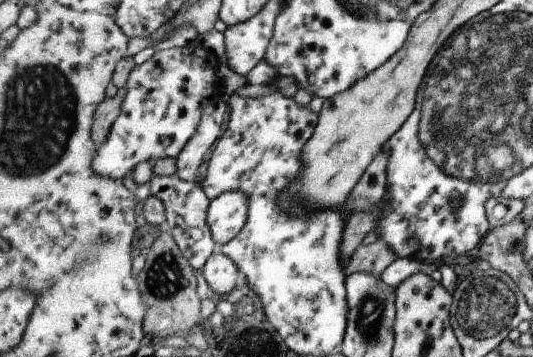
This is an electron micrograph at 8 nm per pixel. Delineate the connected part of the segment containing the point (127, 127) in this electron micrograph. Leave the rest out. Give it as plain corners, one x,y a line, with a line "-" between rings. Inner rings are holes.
198,39
180,48
156,49
148,61
135,66
125,84
128,92
122,113
108,138
98,145
92,162
94,172
102,177
123,180
131,176
134,166
140,162
153,164
164,158
176,160
196,134
204,110
226,99
218,71
211,52

